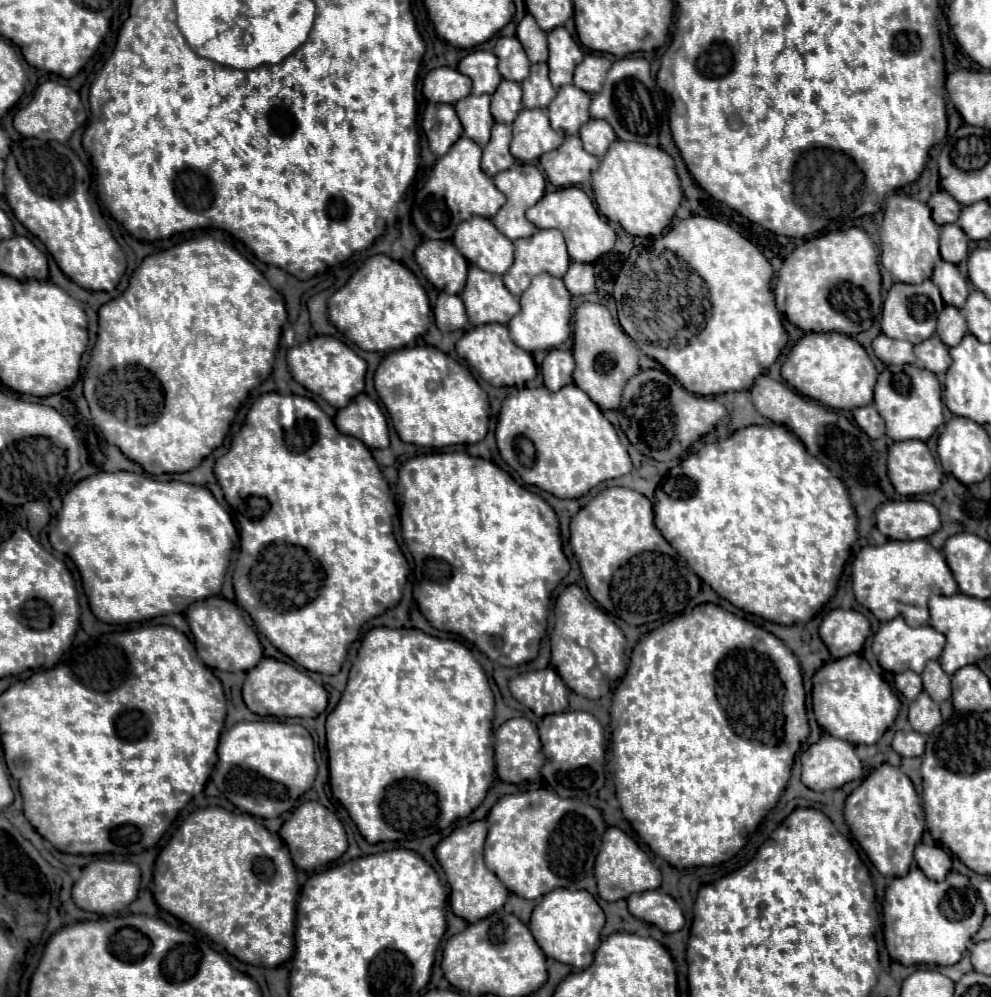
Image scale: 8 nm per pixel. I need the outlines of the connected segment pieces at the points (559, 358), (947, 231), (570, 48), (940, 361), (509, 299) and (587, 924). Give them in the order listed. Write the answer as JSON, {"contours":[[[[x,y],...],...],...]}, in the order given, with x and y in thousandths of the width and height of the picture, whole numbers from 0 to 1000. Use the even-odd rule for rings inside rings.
{"contours":[[[[559,350],[551,356],[547,364],[547,376],[549,376],[549,386],[555,392],[563,392],[565,388],[577,384],[577,374],[579,374],[577,352]]],[[[957,224],[949,232],[949,256],[953,262],[969,264],[977,258],[977,238],[975,234],[965,226]]],[[[561,27],[553,33],[553,67],[555,67],[555,81],[559,89],[565,89],[567,85],[577,83],[579,67],[589,59],[589,53],[585,45],[579,41],[579,37],[571,31],[571,27]]],[[[940,336],[938,340],[922,346],[922,356],[924,356],[924,366],[930,370],[936,370],[945,376],[953,374],[961,360],[957,356],[957,348],[947,340],[947,336]]],[[[478,266],[472,272],[472,282],[464,298],[470,306],[470,314],[476,326],[513,326],[513,322],[525,312],[523,298],[511,290],[507,278],[486,272]]],[[[559,892],[547,900],[539,910],[535,922],[535,934],[545,952],[567,966],[581,972],[589,972],[597,966],[597,958],[605,946],[605,934],[609,930],[609,914],[601,902],[591,893]]]]}

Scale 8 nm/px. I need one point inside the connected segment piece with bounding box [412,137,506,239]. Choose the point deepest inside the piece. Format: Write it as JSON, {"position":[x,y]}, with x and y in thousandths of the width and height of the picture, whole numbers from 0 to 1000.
{"position":[462,190]}

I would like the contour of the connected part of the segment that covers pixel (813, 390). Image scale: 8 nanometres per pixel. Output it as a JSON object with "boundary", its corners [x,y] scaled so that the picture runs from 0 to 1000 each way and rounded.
{"boundary":[[[813,334],[799,348],[793,364],[789,366],[789,378],[805,394],[827,402],[840,410],[864,410],[880,404],[880,390],[886,378],[882,364],[872,348],[850,334]]]}

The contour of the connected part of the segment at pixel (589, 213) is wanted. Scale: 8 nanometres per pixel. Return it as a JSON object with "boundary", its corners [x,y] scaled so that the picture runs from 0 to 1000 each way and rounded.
{"boundary":[[[571,188],[571,190],[563,190],[559,194],[551,194],[541,206],[537,206],[531,212],[531,220],[535,220],[543,230],[555,230],[555,228],[565,230],[571,240],[577,262],[597,264],[605,256],[614,254],[622,242],[620,230],[614,226],[612,220],[605,218],[597,200],[583,188]]]}

